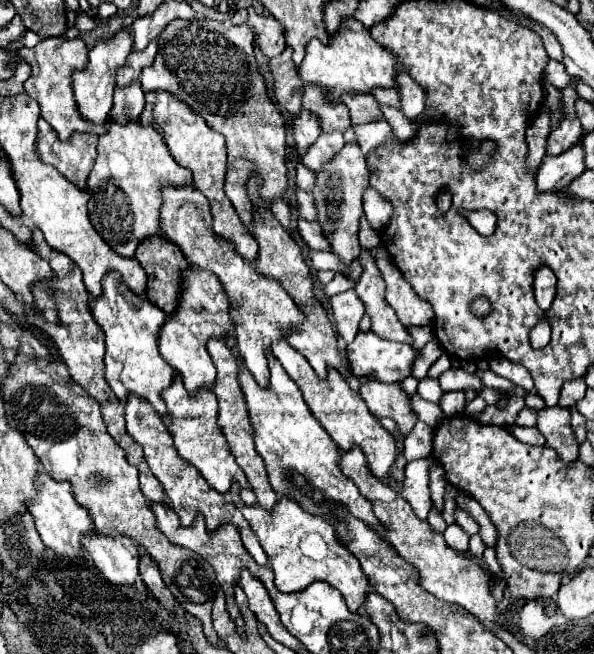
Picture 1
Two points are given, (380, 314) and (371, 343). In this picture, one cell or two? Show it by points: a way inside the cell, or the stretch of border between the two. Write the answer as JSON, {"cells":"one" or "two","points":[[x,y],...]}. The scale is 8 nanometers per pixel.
{"cells":"two","points":[[370,330],[372,330],[372,332],[375,332],[376,334],[379,334],[381,337],[384,337],[386,340],[393,340],[396,342],[412,345]]}

